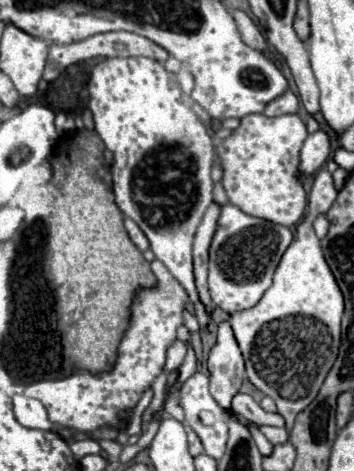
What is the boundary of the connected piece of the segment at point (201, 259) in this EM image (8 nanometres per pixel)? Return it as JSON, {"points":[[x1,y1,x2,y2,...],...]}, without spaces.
{"points":[[210,204,198,230,196,230,196,236,194,236,194,280,196,280,200,302,204,304,204,308,208,308,208,314,214,310,210,292,208,292,208,282,206,282,206,278,208,278,208,248,210,248,212,236,216,232,218,216,220,216,220,206]]}

